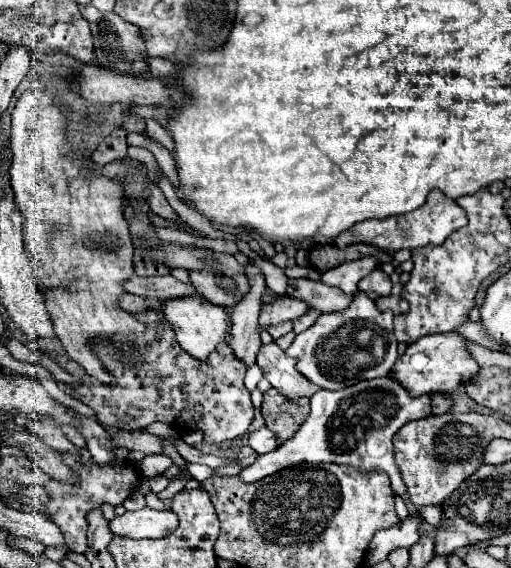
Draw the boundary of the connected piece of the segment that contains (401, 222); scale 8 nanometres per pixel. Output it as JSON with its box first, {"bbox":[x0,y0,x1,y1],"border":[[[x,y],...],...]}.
{"bbox":[335,190,467,252],"border":[[[433,190],[429,196],[427,196],[427,202],[409,212],[409,214],[401,214],[401,216],[389,216],[385,220],[365,220],[365,222],[359,222],[355,226],[351,226],[349,230],[343,230],[335,244],[339,248],[345,248],[349,244],[355,244],[355,242],[363,242],[363,244],[371,244],[371,246],[377,246],[379,250],[383,252],[397,252],[401,248],[419,248],[419,246],[441,246],[445,242],[445,238],[467,224],[467,214],[465,210],[451,198],[447,198],[445,194],[441,194],[439,190]]]}

